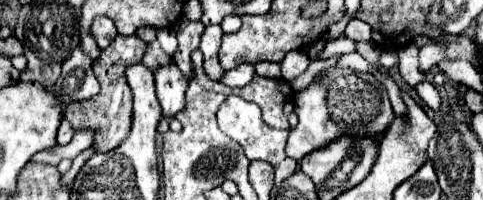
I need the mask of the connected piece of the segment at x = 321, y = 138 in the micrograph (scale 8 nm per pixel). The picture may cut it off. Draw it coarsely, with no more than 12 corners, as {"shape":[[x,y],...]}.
{"shape":[[332,67],[296,93],[286,155],[300,161],[352,123],[394,119],[372,73]]}

